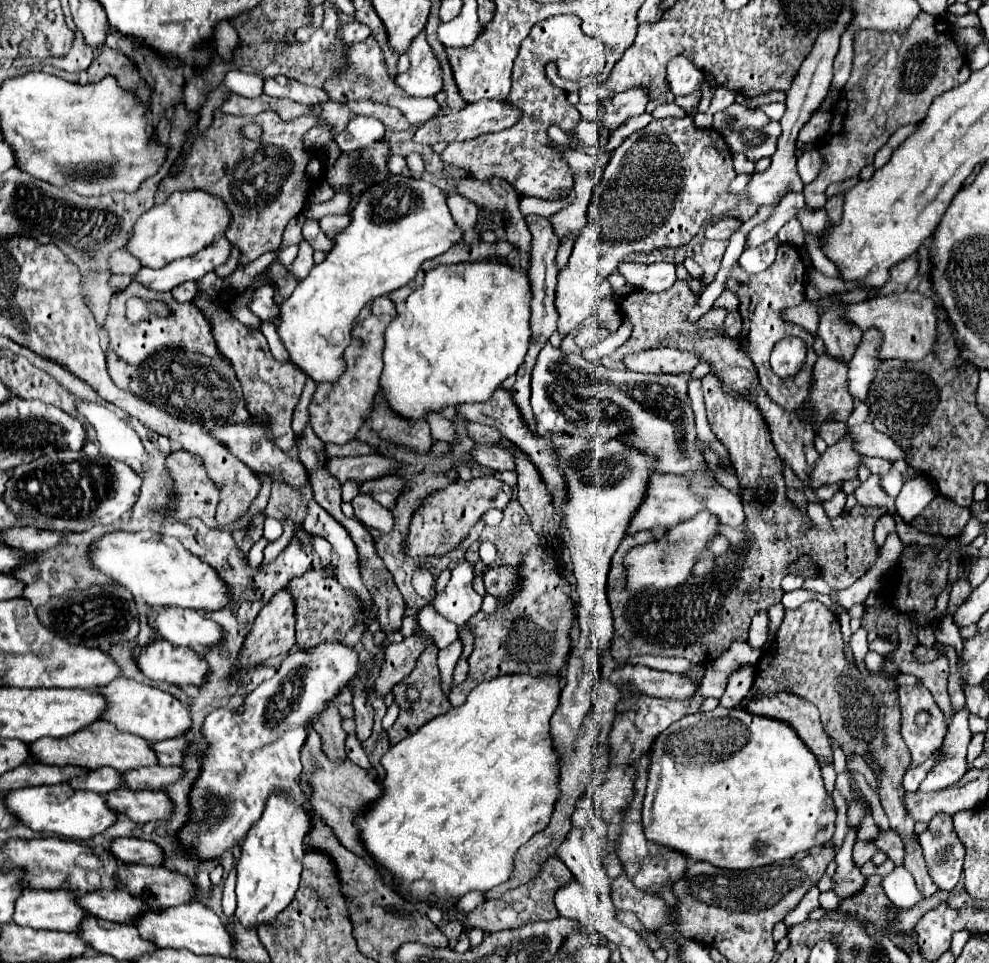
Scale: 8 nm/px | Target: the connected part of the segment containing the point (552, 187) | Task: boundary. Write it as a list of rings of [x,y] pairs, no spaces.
[[[554,16],[554,18],[548,18],[546,22],[540,22],[538,26],[532,28],[532,32],[526,36],[526,40],[520,44],[520,52],[518,52],[518,58],[514,60],[512,71],[512,87],[509,96],[506,98],[506,102],[520,108],[522,116],[520,116],[520,122],[508,130],[502,130],[502,132],[496,132],[496,134],[482,134],[470,142],[452,142],[446,146],[446,150],[442,152],[442,162],[448,164],[448,166],[456,166],[456,168],[462,168],[468,172],[470,178],[476,178],[476,180],[482,180],[482,182],[488,182],[492,178],[502,178],[506,180],[520,196],[534,196],[534,198],[542,198],[542,200],[564,200],[564,198],[570,198],[572,196],[572,188],[574,188],[574,178],[572,178],[572,172],[570,172],[570,166],[568,162],[562,158],[562,146],[560,144],[554,144],[550,138],[548,138],[548,128],[552,124],[560,126],[560,130],[564,130],[568,136],[570,136],[570,146],[566,146],[566,150],[576,150],[576,148],[582,148],[584,144],[576,138],[574,134],[574,128],[580,120],[580,114],[574,106],[568,104],[566,100],[566,92],[562,92],[560,88],[552,86],[548,82],[548,78],[545,74],[546,62],[556,62],[558,64],[558,70],[560,72],[598,72],[598,68],[604,68],[604,44],[598,40],[598,38],[590,38],[586,34],[580,32],[580,20],[576,16]]]

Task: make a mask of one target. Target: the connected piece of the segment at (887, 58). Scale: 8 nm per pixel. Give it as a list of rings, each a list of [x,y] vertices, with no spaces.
[[[920,12],[902,34],[856,30],[852,74],[842,88],[840,100],[832,108],[830,128],[816,146],[826,168],[814,182],[804,184],[806,208],[820,210],[828,184],[858,176],[864,166],[874,162],[874,154],[900,126],[920,122],[936,96],[964,84],[968,76],[966,56],[958,50],[950,24],[946,26],[946,22],[936,16]]]

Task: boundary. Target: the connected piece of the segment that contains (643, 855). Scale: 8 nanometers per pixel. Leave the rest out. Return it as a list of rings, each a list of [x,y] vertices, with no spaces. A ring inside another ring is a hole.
[[[648,754],[638,762],[638,772],[636,772],[636,784],[634,784],[634,800],[626,808],[626,818],[622,822],[622,836],[620,836],[620,848],[618,856],[622,858],[624,872],[628,878],[640,888],[640,890],[652,890],[656,894],[662,894],[670,906],[674,906],[674,896],[670,894],[670,886],[684,874],[686,870],[686,858],[682,854],[674,854],[674,850],[662,850],[660,846],[650,846],[642,834],[642,800],[644,800],[644,788],[646,788],[646,776],[648,776]]]

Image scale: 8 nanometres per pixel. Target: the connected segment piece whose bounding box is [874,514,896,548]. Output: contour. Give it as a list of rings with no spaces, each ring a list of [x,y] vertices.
[[[886,514],[886,516],[882,516],[882,518],[876,522],[876,530],[874,530],[874,538],[876,538],[876,546],[878,546],[878,548],[884,546],[884,542],[886,542],[886,538],[888,538],[890,532],[896,532],[896,524],[894,524],[892,516]]]

